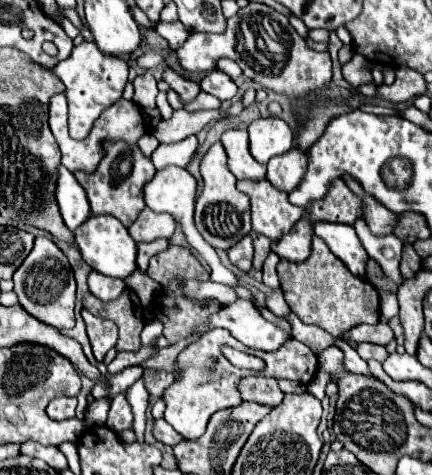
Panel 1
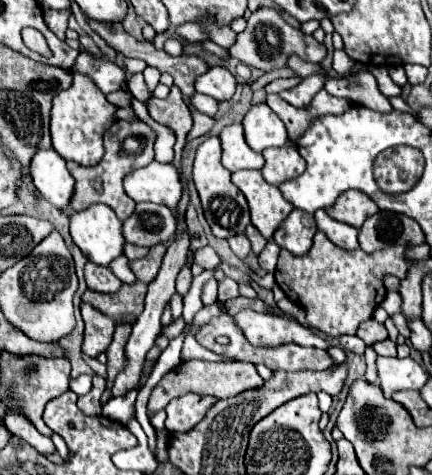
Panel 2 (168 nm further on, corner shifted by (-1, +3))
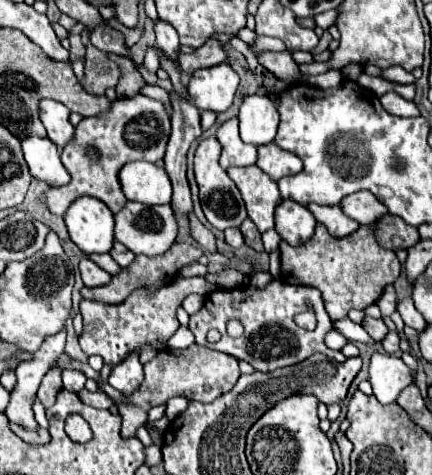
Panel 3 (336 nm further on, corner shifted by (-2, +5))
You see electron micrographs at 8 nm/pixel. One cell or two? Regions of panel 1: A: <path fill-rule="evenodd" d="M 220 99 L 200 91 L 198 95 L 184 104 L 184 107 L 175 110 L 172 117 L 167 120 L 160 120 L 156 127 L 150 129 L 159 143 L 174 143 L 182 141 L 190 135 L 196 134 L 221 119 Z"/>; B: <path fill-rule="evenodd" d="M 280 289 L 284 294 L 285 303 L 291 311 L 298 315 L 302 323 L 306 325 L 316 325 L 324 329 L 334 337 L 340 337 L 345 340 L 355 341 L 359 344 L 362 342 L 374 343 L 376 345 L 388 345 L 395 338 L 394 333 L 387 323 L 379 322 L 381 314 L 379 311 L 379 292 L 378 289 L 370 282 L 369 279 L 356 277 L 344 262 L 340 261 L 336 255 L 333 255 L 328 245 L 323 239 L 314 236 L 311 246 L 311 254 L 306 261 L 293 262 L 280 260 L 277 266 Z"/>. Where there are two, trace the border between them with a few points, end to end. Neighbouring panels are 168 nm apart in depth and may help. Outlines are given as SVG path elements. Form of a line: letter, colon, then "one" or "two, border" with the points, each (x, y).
A: two, border (182, 108), (190, 112), (203, 109), (219, 109)
B: two, border (378, 322), (373, 324), (361, 323), (348, 330), (343, 337)

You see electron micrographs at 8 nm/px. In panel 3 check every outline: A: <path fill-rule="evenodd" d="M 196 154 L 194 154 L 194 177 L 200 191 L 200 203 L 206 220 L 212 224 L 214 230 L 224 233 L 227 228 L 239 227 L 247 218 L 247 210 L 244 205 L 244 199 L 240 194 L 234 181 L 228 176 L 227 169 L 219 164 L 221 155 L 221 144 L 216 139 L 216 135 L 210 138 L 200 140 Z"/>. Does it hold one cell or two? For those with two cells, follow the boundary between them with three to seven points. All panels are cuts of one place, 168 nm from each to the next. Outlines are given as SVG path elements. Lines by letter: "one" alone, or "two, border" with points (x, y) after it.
A: one

